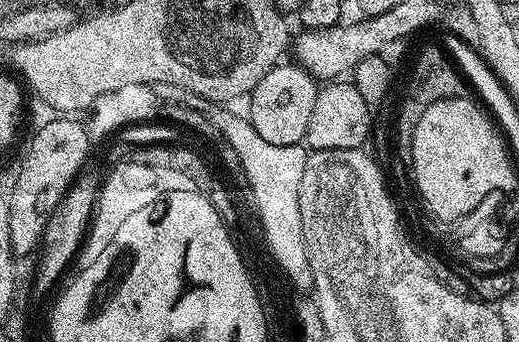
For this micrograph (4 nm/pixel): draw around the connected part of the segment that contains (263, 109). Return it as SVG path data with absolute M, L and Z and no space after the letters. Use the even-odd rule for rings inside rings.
M279 63L252 89L246 116L251 121L254 131L267 139L269 143L279 145L298 145L304 141L306 127L310 123L310 114L314 112L314 99L318 81L297 63L285 65Z

